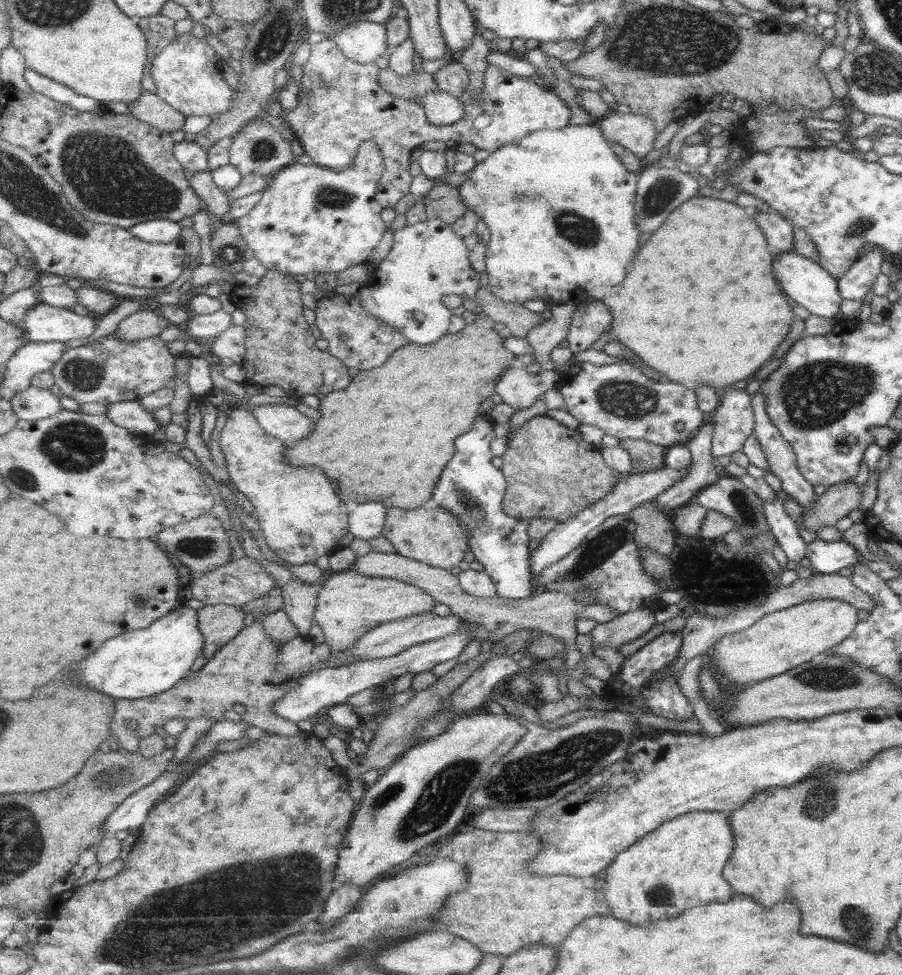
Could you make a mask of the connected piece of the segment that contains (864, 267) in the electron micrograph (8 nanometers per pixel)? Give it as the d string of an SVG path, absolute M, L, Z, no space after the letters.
M878 244L872 251L867 251L865 257L859 257L849 270L838 281L839 291L846 300L863 300L873 288L877 274L880 274L880 264L885 259L886 253Z

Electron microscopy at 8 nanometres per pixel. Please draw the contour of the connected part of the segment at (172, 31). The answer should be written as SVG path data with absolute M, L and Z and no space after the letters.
M164 14L149 17L135 17L134 19L142 27L146 36L149 37L150 63L148 70L151 70L156 57L160 56L166 47L174 43L176 37L179 35L177 20Z

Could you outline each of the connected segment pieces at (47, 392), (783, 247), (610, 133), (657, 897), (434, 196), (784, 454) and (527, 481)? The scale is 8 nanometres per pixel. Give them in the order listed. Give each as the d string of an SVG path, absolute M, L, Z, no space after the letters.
M32 385L30 388L16 394L13 408L22 420L36 422L43 418L52 418L64 412L64 406L60 402L61 396L57 396L51 389L38 388Z
M751 212L753 220L756 220L761 231L765 233L767 243L771 250L778 252L794 251L793 227L791 221L787 221L779 213Z
M613 113L600 121L608 141L620 142L630 151L644 158L656 148L660 136L657 122L649 116L631 113Z
M692 812L680 816L669 823L662 824L662 827L658 828L658 831L654 831L654 833L650 834L648 837L644 837L644 839L640 840L640 843L634 845L632 849L618 855L617 859L609 865L604 878L608 880L605 891L609 905L613 908L612 915L622 920L630 920L630 922L634 924L648 924L648 918L674 918L674 916L680 916L680 914L682 914L684 910L688 910L688 908L696 908L696 906L710 904L710 902L728 902L728 900L732 898L732 888L730 888L730 884L728 884L724 878L724 870L733 852L734 839L728 815L720 812Z
M437 184L425 198L429 218L443 218L448 224L458 222L470 210L461 197L461 187Z
M760 391L754 396L751 404L755 414L755 427L752 435L760 443L770 471L782 483L781 490L792 498L796 498L800 507L811 506L817 500L817 494L813 490L814 486L808 483L798 471L793 448L766 414L764 396L760 394Z
M536 416L516 429L511 434L509 443L508 452L502 457L502 472L509 482L508 494L505 496L505 511L510 513L510 516L522 519L549 518L563 523L613 494L617 484L624 480L624 476L612 468L596 444L588 442L578 429L568 428L550 416Z

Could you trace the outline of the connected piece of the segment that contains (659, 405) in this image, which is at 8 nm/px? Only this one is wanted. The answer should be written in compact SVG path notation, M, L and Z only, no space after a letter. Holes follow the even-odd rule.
M592 362L575 364L560 374L560 389L566 398L566 411L584 424L597 426L620 440L627 438L644 439L666 447L688 444L697 436L704 422L697 392L677 382L652 380L645 372L631 362L596 366ZM685 423L685 429L678 430L678 424Z

